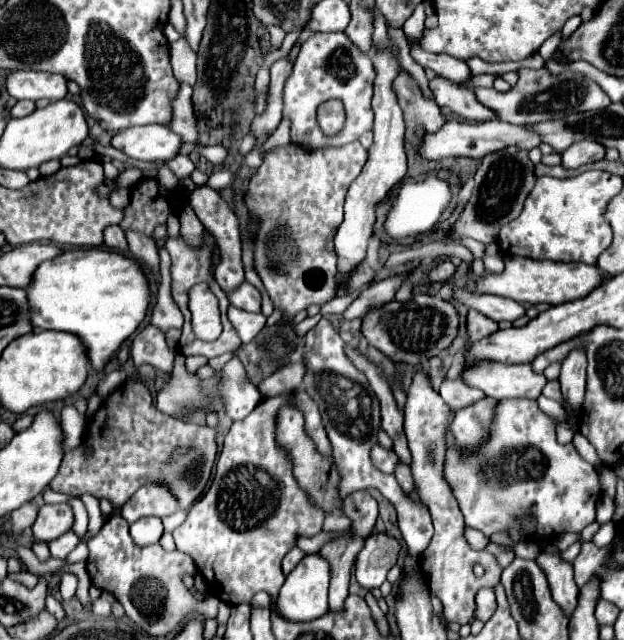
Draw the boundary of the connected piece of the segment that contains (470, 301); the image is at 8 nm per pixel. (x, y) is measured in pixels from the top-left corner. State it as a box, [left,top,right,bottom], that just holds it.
[455,290,525,322]

